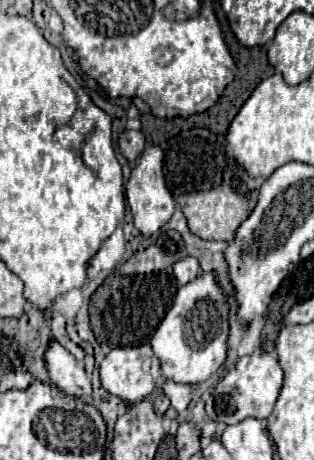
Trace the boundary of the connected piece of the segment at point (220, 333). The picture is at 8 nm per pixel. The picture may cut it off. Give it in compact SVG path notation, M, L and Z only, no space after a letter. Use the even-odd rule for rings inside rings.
M202 272L196 280L184 284L168 314L152 336L152 350L160 358L162 374L174 382L198 384L208 380L226 360L230 334L230 304L218 286L214 272Z

